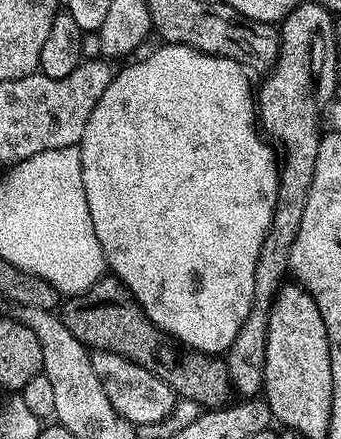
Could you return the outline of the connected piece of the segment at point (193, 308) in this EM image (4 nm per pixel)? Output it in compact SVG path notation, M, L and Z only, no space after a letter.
M163 43L161 47L151 56L128 65L123 72L119 71L108 90L104 90L100 102L96 102L88 118L88 126L84 126L80 145L84 194L88 198L88 210L92 214L96 238L100 238L100 250L104 250L107 269L134 295L142 313L163 334L187 349L207 354L225 354L254 308L256 260L260 258L260 246L264 246L264 234L268 234L268 226L276 210L280 160L256 123L256 92L252 86L250 89L250 80L246 77L248 72L243 65L226 56L201 52L187 44Z

